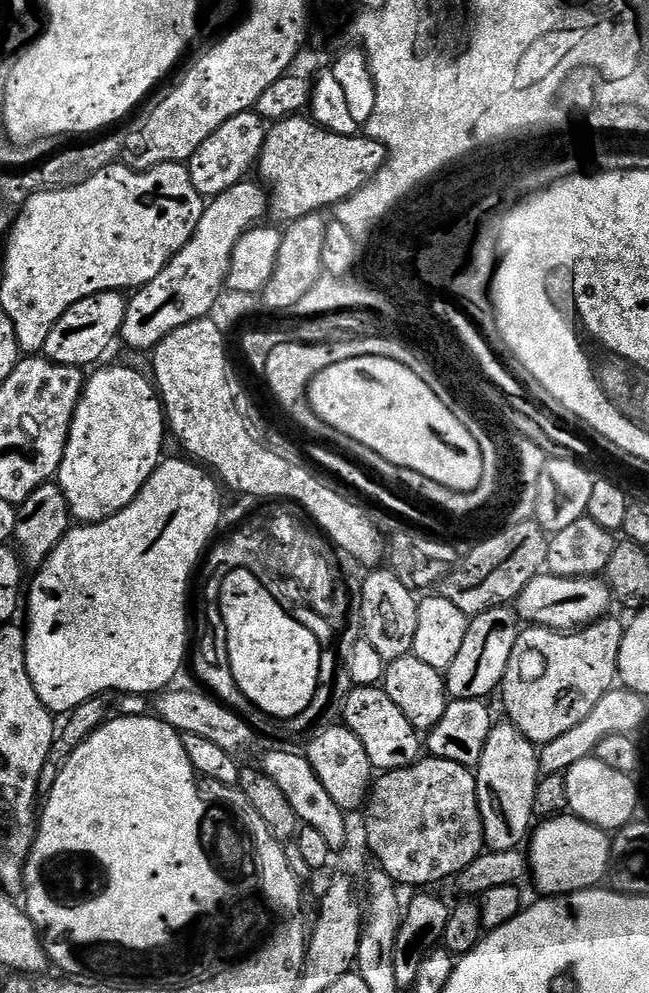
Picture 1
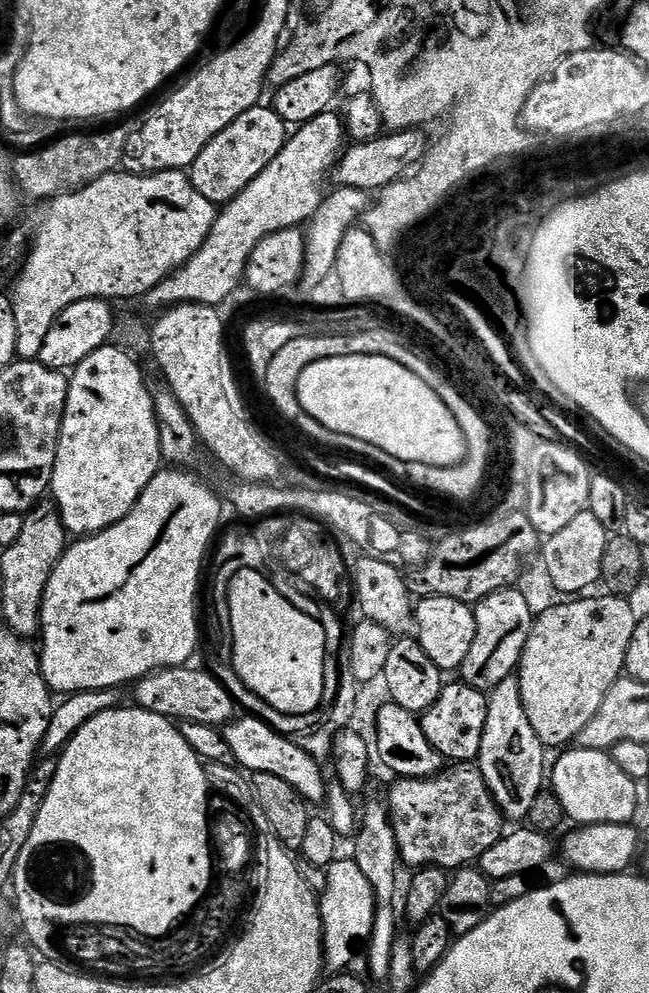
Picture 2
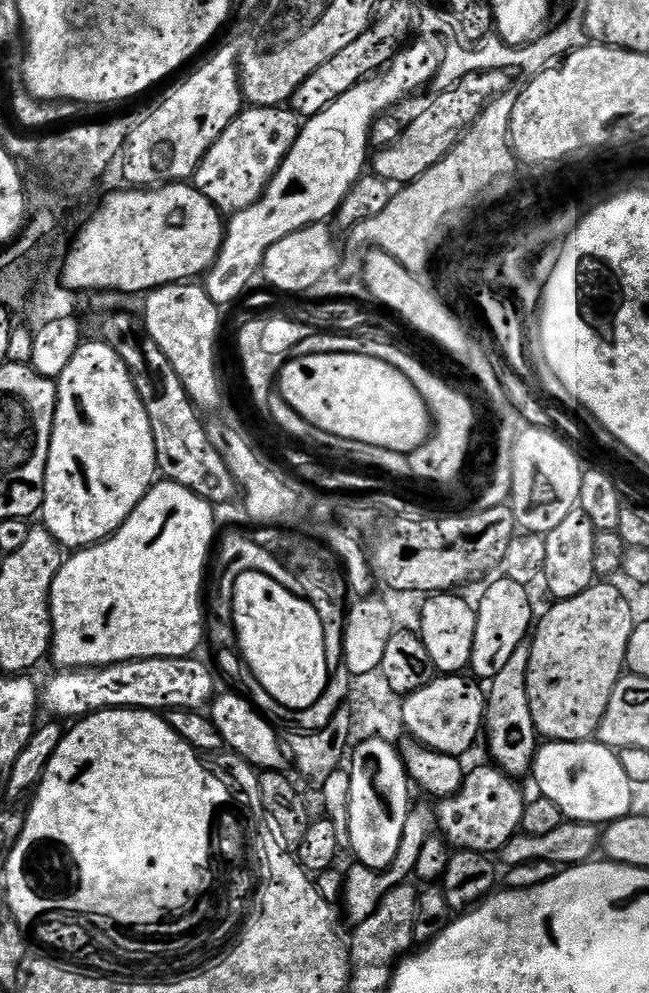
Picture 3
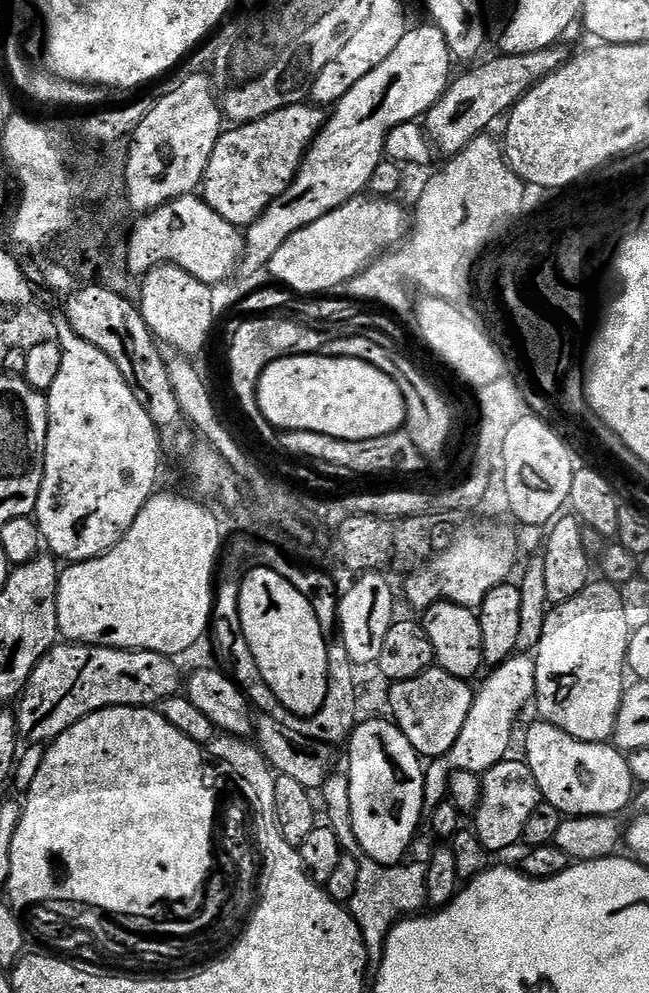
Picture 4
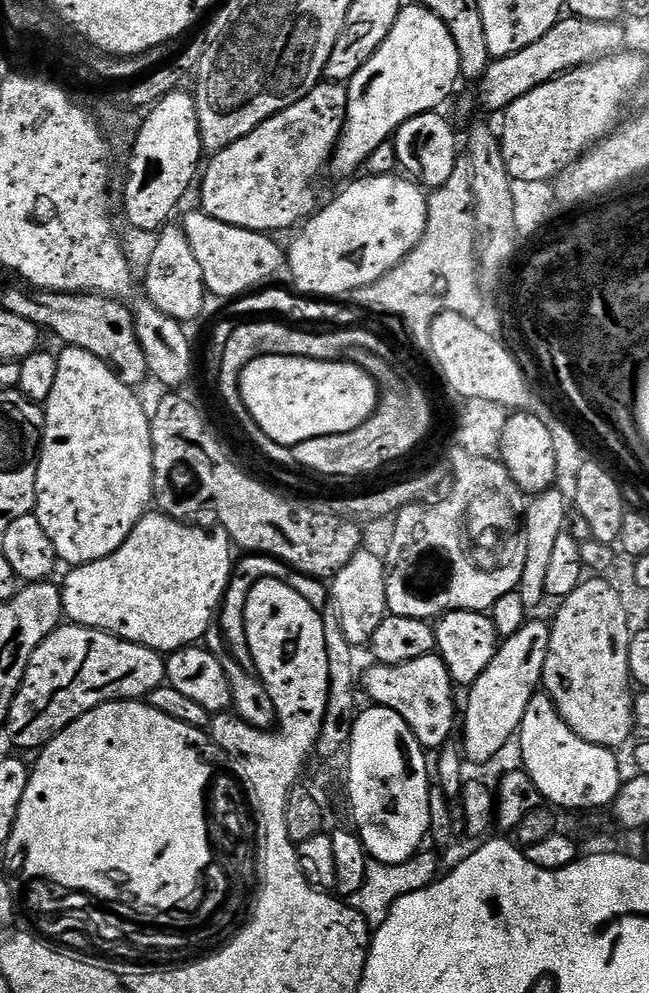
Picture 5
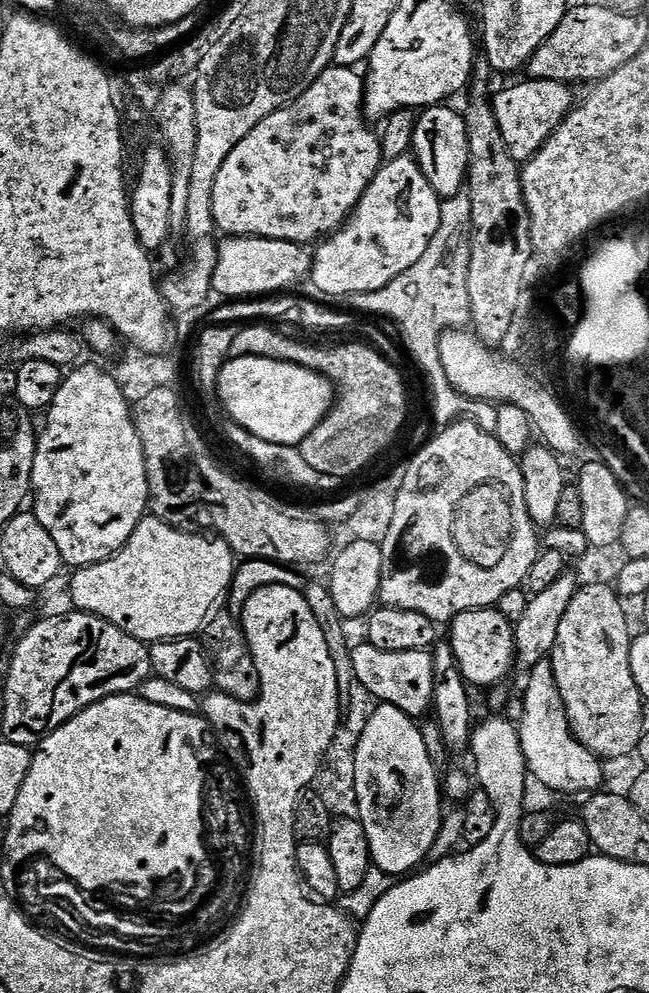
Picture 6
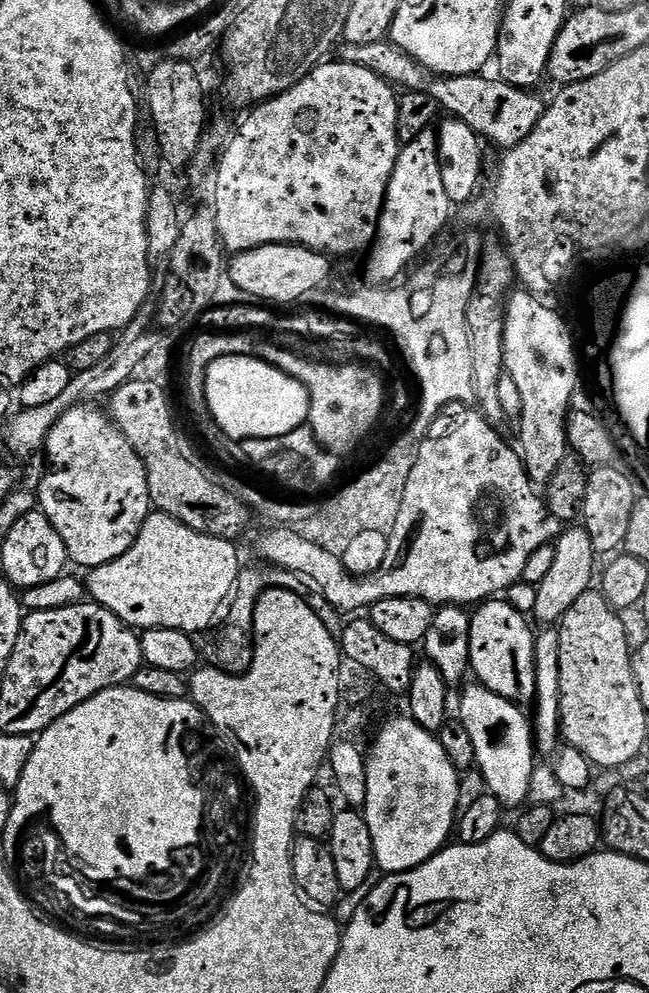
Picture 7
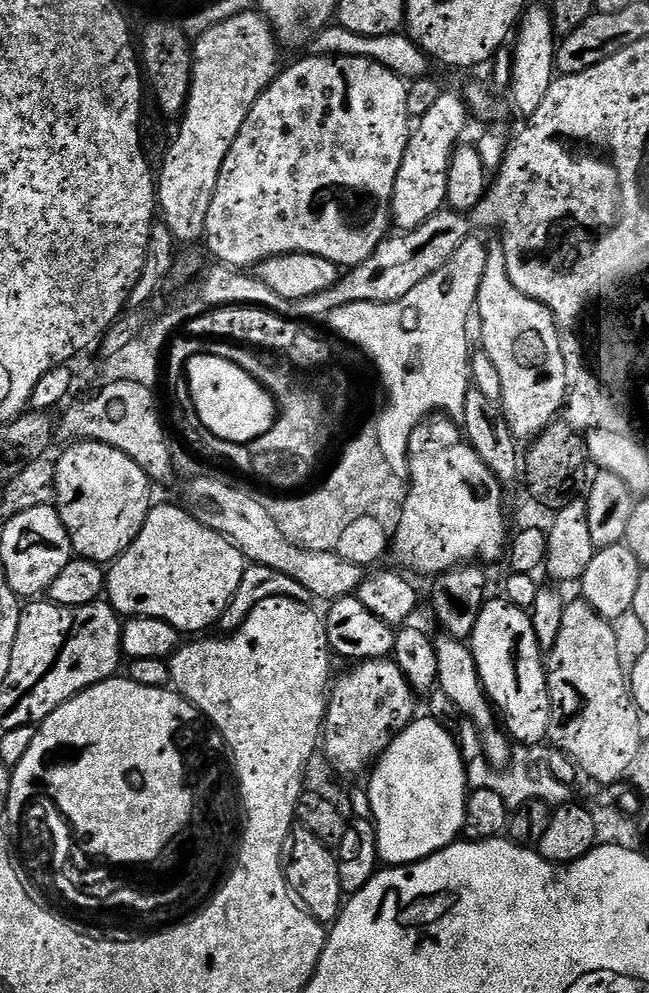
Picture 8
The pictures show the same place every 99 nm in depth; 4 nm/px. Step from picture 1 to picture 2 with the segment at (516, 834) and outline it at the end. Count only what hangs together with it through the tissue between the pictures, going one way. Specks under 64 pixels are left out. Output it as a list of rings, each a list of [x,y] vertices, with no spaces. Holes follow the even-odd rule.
[[[513,674],[503,679],[488,697],[486,727],[482,734],[476,766],[480,769],[483,780],[505,819],[510,822],[522,822],[527,819],[538,794],[544,790],[548,752],[546,745],[535,733],[534,726],[530,725],[530,718],[522,705],[517,675]]]

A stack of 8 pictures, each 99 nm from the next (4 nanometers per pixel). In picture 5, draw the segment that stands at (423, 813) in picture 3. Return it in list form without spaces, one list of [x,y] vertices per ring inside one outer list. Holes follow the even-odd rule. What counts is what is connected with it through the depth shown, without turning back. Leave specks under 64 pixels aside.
[[[535,618],[525,621],[517,634],[505,637],[486,670],[469,687],[466,710],[462,712],[462,747],[465,759],[486,764],[494,759],[519,733],[530,698],[543,683],[546,654],[549,653],[551,625]]]

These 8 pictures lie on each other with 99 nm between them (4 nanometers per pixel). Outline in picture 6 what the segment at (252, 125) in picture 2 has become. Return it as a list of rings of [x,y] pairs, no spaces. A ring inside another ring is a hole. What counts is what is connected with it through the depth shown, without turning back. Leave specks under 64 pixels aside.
[[[329,66],[314,82],[314,86],[306,90],[306,94],[302,94],[282,110],[270,114],[270,118],[262,118],[262,122],[258,122],[258,126],[254,126],[254,130],[250,130],[250,134],[246,134],[246,138],[242,138],[242,142],[238,142],[234,150],[230,150],[226,162],[222,162],[222,170],[218,170],[218,179],[214,182],[214,222],[225,237],[261,236],[267,240],[285,240],[308,246],[311,245],[311,240],[319,241],[321,238],[327,238],[344,226],[345,220],[351,216],[362,196],[366,194],[370,182],[378,174],[381,164],[385,163],[384,150],[380,145],[381,137],[377,129],[375,132],[368,125],[370,120],[364,110],[366,80],[361,73],[360,76],[358,73],[356,68]]]

